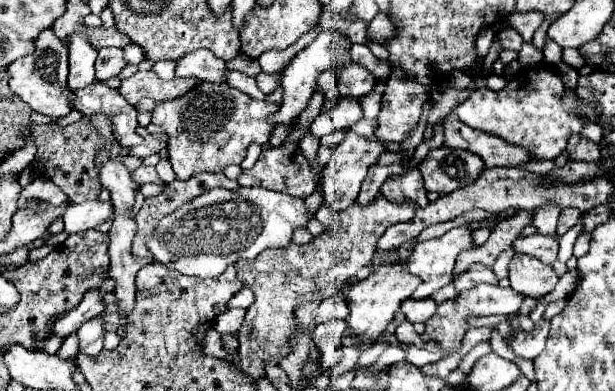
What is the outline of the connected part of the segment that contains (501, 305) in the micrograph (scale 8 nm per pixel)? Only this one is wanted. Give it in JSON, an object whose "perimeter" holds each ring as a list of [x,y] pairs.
{"perimeter":[[[479,284],[473,290],[461,292],[457,298],[443,302],[437,308],[437,314],[427,322],[425,334],[421,334],[423,340],[437,340],[441,348],[453,348],[457,350],[465,332],[467,332],[467,318],[469,316],[491,316],[491,314],[513,314],[519,310],[521,302],[525,300],[523,294],[515,292],[513,288],[501,288],[501,286],[491,286],[491,284]]]}

